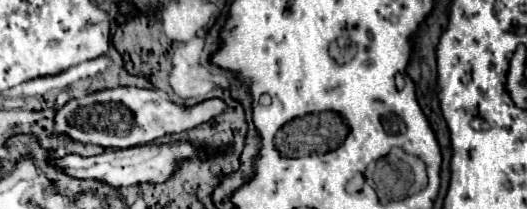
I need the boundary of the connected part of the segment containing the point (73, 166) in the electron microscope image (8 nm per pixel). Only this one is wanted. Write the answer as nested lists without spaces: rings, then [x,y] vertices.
[[[173,142],[173,144],[143,144],[143,146],[133,146],[125,150],[111,150],[107,148],[99,156],[79,156],[79,154],[65,154],[61,158],[49,158],[47,162],[53,164],[55,168],[63,170],[67,176],[79,178],[79,180],[97,180],[105,182],[111,188],[121,188],[121,186],[131,186],[139,182],[165,182],[171,178],[175,170],[175,162],[183,158],[191,158],[195,154],[195,148],[187,142]]]

